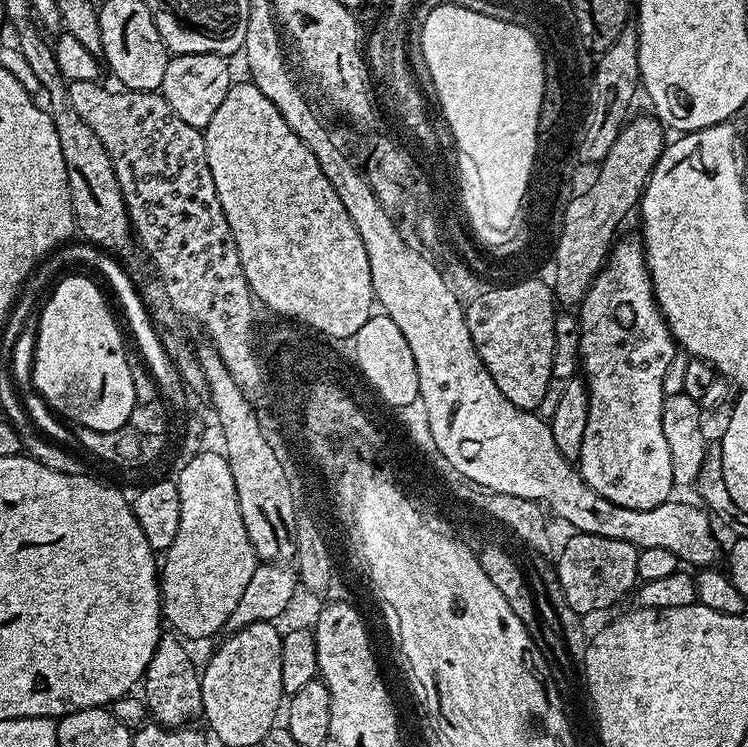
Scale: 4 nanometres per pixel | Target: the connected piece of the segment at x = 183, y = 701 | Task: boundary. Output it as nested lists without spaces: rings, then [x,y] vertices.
[[[170,632],[163,633],[155,648],[154,657],[144,672],[142,698],[151,717],[164,727],[185,727],[195,721],[192,719],[196,717],[199,719],[203,715],[200,672],[185,647],[187,645],[177,635]]]

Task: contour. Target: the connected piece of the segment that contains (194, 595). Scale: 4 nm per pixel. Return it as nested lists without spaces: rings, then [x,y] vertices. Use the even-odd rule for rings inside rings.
[[[200,451],[194,460],[178,473],[178,534],[162,556],[162,575],[159,577],[162,616],[167,623],[168,620],[172,623],[171,631],[188,642],[204,640],[227,625],[230,614],[234,614],[234,606],[238,606],[238,598],[242,598],[246,585],[250,583],[250,574],[254,574],[258,563],[256,551],[242,522],[242,510],[238,506],[234,474],[230,474],[228,457],[216,452]]]

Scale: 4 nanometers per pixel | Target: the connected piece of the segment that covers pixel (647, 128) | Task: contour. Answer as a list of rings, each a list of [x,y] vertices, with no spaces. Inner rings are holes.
[[[633,115],[618,134],[618,142],[610,146],[610,154],[598,165],[600,172],[596,181],[585,192],[577,191],[565,208],[560,236],[557,238],[554,263],[556,262],[556,284],[554,295],[557,305],[579,305],[596,275],[612,251],[617,239],[616,227],[624,220],[628,211],[640,203],[640,195],[648,184],[650,174],[656,168],[658,158],[665,150],[666,129],[655,115]]]

